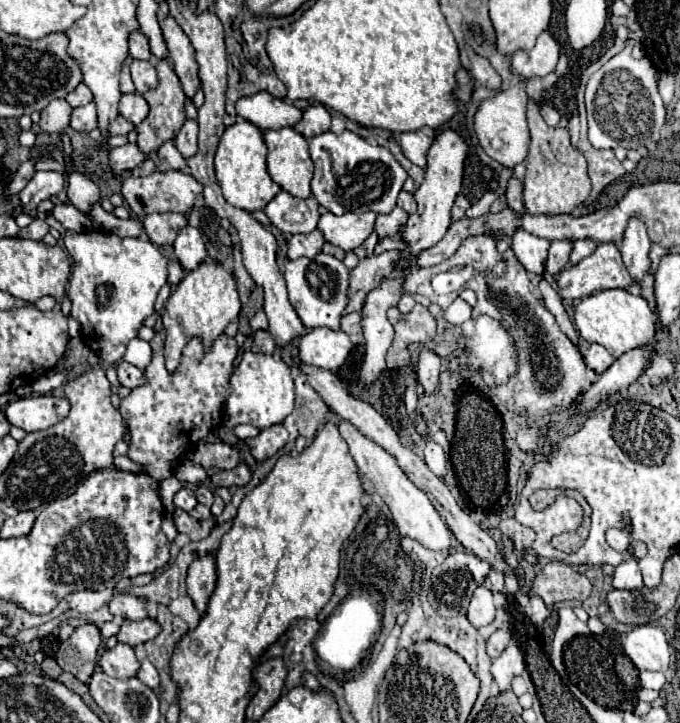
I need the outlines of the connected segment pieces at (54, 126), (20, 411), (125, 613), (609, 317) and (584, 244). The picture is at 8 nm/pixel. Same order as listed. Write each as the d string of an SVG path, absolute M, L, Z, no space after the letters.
M53 100L45 110L41 110L39 128L47 134L57 134L67 130L73 108L65 100Z
M37 396L37 398L17 398L11 400L5 416L13 426L23 428L25 432L47 430L53 424L61 422L69 414L69 402L65 398Z
M115 594L109 602L109 610L113 616L129 618L129 620L143 620L147 618L147 598L133 596L133 594Z
M623 288L601 290L583 298L575 308L575 326L583 340L587 340L589 344L601 344L611 352L613 358L619 358L633 348L649 346L655 334L653 312L649 310L645 298L631 296Z
M581 238L581 240L577 240L577 242L575 242L575 246L573 246L571 264L577 264L581 258L585 258L585 256L593 254L593 252L595 252L595 248L597 248L597 242L595 242L595 240L591 240L591 238Z

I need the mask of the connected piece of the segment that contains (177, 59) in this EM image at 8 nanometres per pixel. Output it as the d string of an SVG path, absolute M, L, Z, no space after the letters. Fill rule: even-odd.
M167 16L161 22L161 30L165 34L165 42L171 54L171 62L173 62L173 70L179 76L183 90L189 98L195 96L197 86L199 86L199 68L197 68L197 60L195 60L195 50L191 46L191 40L187 38L187 34L179 28L179 24L173 20L173 16Z

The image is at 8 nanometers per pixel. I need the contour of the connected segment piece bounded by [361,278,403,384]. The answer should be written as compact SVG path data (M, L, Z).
M403 278L383 280L379 288L369 292L363 306L363 334L365 334L365 360L361 366L361 380L371 384L385 372L385 356L393 342L393 326L387 320L389 306L397 306L401 298Z

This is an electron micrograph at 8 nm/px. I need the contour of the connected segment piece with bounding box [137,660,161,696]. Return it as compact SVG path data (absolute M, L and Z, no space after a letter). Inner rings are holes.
M143 660L141 662L141 668L139 668L139 674L137 678L147 684L157 696L161 696L161 684L159 684L159 672L155 670L155 666L149 662L149 660Z

